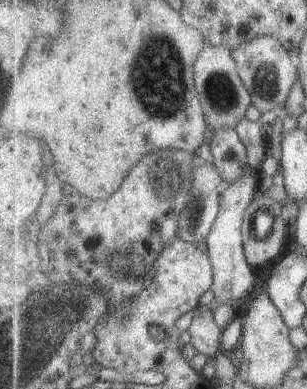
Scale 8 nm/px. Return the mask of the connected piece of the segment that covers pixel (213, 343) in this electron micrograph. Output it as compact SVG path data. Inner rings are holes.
M198 306L197 312L188 328L190 332L190 344L198 353L204 353L209 357L216 357L222 351L223 332L214 322L214 314L209 306Z

